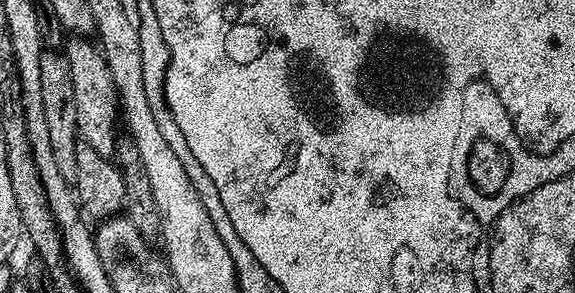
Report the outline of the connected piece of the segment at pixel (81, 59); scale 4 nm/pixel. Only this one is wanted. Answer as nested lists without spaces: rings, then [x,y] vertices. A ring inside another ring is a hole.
[[[72,36],[67,40],[69,42],[62,47],[62,53],[70,64],[70,80],[74,80],[74,108],[78,112],[76,133],[83,142],[90,144],[90,148],[94,148],[94,152],[105,156],[115,155],[118,150],[116,122],[118,126],[120,97],[110,76],[110,68],[95,41],[84,36]]]

